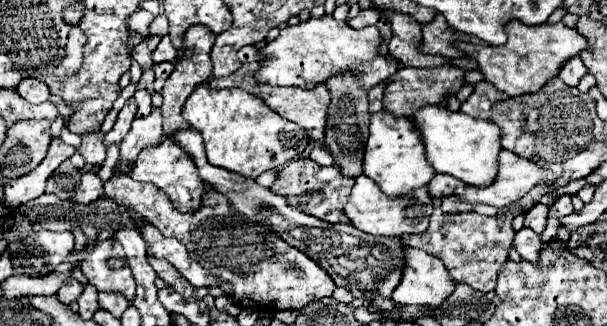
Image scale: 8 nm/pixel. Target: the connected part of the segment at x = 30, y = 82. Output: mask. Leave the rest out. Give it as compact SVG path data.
M24 78L24 80L20 80L16 90L18 90L20 96L24 96L32 104L40 104L40 102L46 102L50 98L48 86L44 82L36 80L36 78Z

